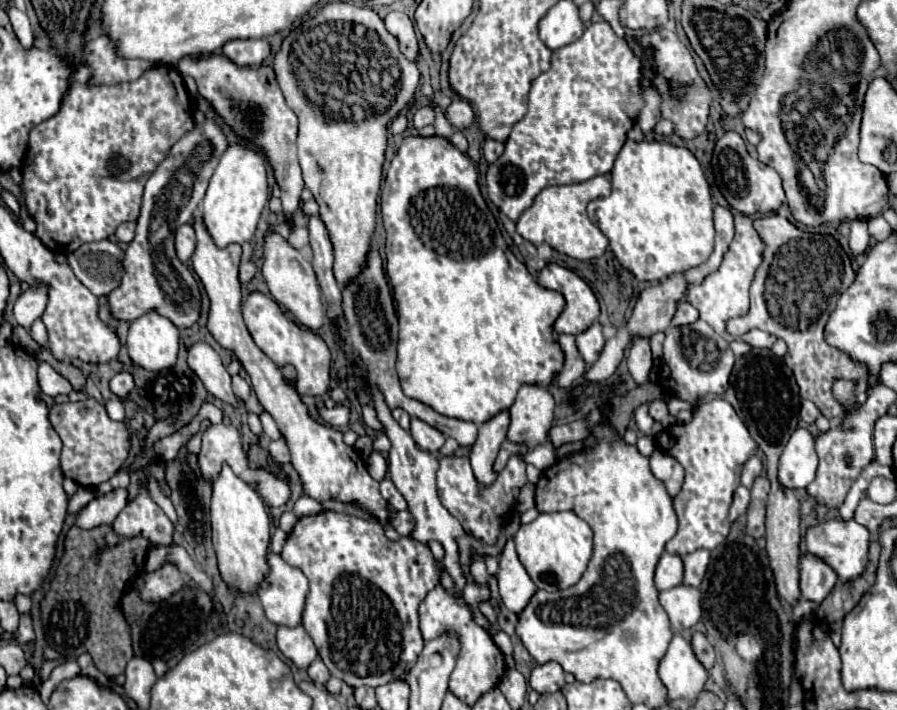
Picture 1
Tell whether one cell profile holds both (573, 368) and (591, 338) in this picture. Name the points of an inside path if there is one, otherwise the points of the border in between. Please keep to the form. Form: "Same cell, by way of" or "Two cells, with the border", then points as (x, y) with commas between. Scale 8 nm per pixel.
Two cells, with the border (576, 336), (575, 344), (578, 346), (578, 351), (580, 352), (580, 355), (582, 355), (583, 360), (586, 361), (588, 367)

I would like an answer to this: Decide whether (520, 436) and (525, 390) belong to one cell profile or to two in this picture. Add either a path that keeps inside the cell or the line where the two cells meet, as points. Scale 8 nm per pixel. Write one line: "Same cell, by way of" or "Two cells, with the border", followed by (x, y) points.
Same cell, by way of (532, 433), (533, 414)

